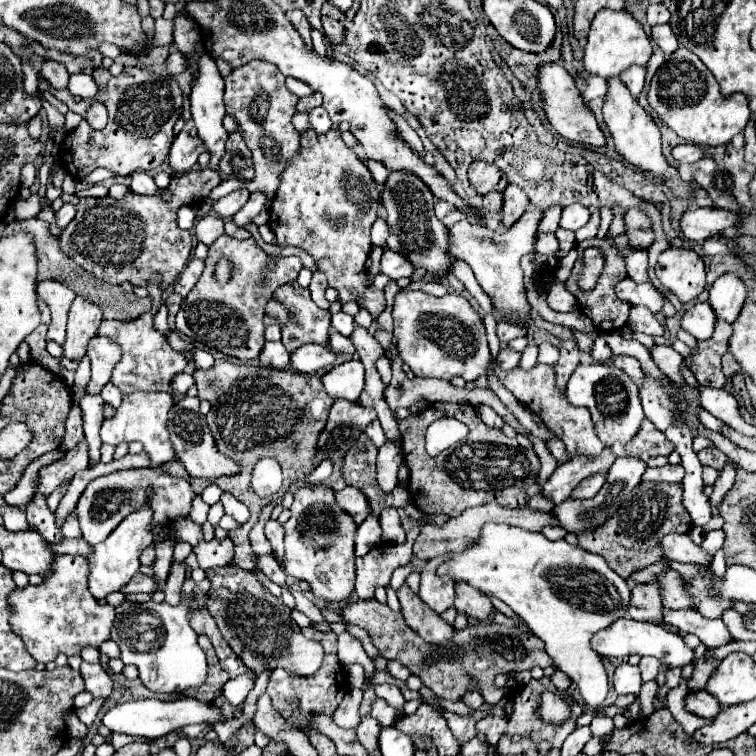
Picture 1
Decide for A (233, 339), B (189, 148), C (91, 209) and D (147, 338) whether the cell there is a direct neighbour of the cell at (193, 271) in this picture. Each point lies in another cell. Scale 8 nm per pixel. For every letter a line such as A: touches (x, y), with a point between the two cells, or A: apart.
A: touches (197, 280)
B: apart
C: touches (183, 270)
D: apart

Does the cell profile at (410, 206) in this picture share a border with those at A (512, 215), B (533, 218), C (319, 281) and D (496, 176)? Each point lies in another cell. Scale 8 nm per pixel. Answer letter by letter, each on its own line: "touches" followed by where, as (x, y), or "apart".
A: apart
B: touches (446, 245)
C: apart
D: apart

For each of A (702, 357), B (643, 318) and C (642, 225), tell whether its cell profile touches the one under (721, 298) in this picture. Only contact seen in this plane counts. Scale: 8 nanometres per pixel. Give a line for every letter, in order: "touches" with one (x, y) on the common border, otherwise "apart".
A: touches (725, 320)
B: apart
C: apart

